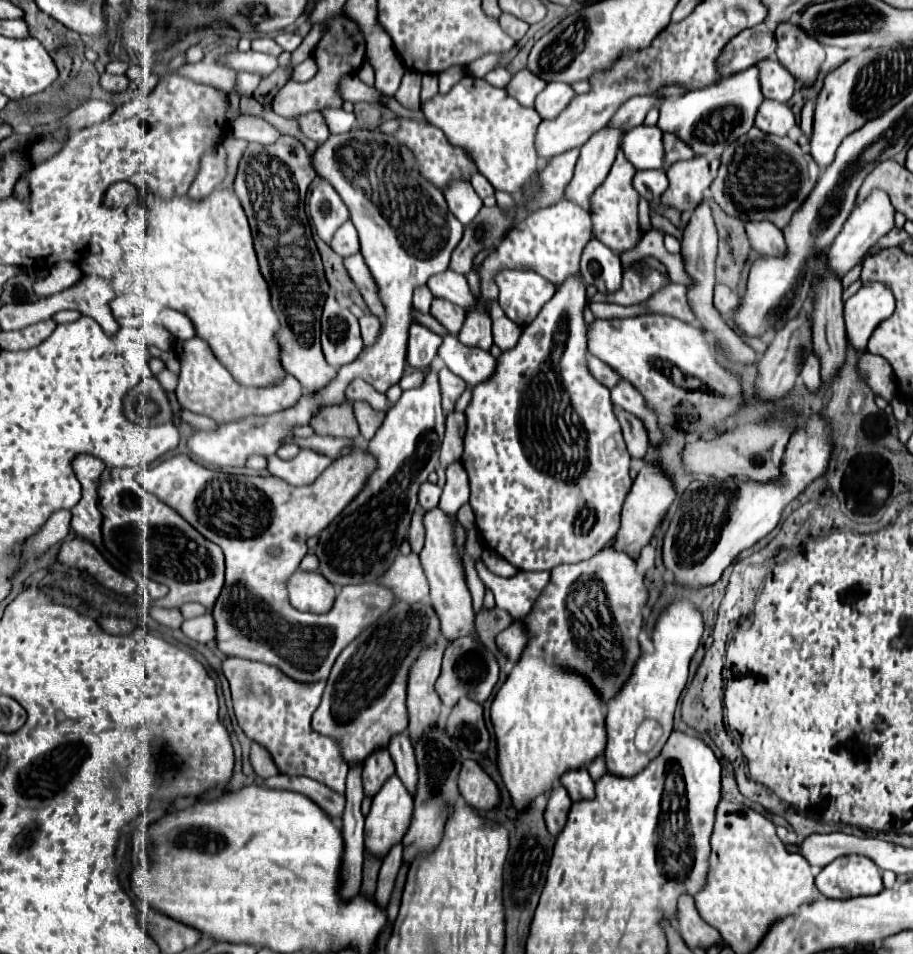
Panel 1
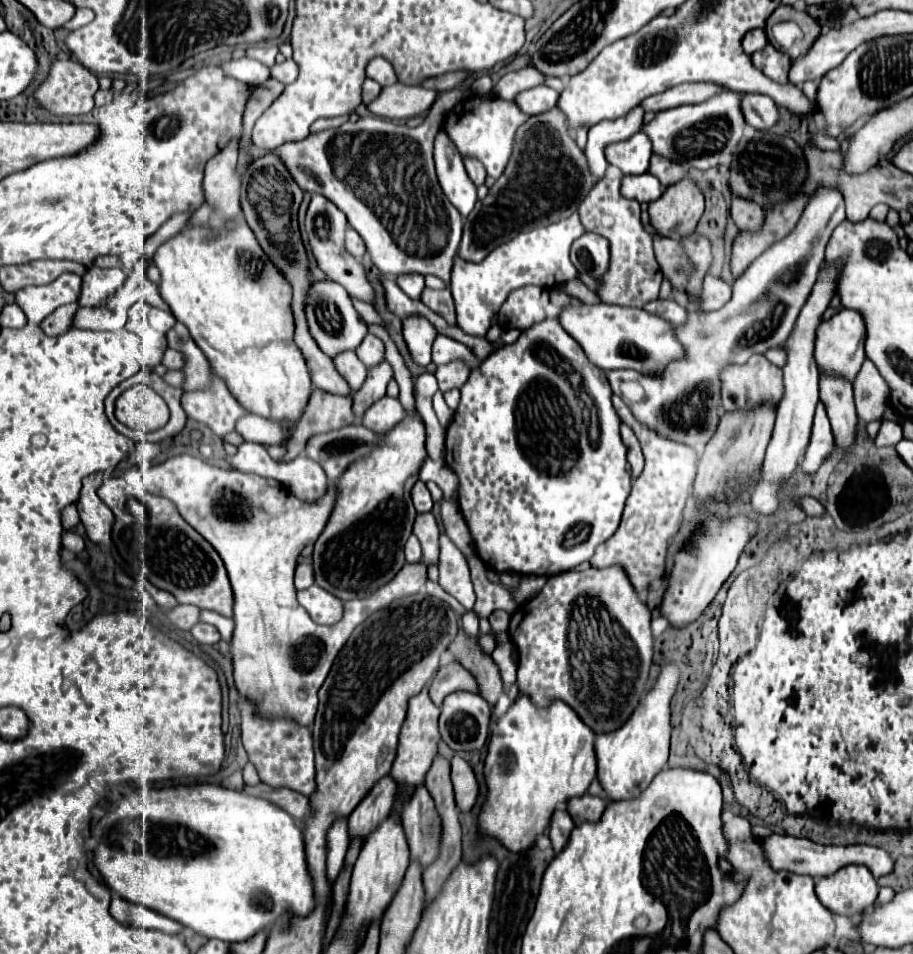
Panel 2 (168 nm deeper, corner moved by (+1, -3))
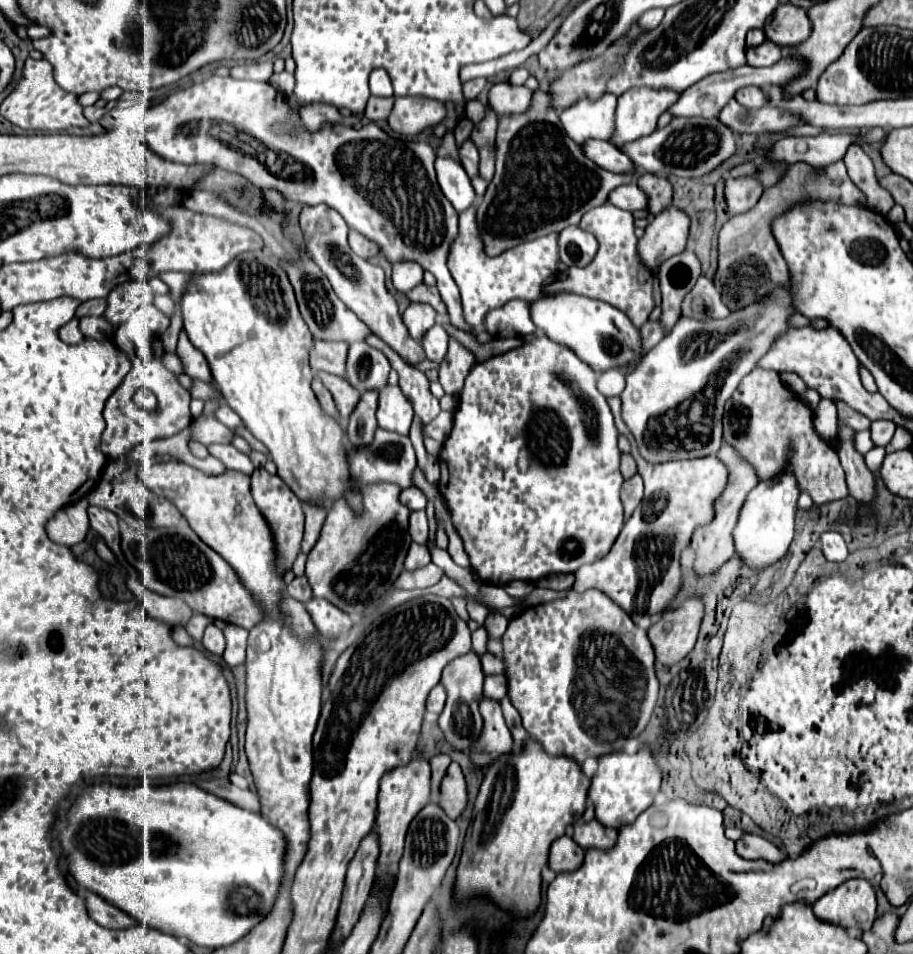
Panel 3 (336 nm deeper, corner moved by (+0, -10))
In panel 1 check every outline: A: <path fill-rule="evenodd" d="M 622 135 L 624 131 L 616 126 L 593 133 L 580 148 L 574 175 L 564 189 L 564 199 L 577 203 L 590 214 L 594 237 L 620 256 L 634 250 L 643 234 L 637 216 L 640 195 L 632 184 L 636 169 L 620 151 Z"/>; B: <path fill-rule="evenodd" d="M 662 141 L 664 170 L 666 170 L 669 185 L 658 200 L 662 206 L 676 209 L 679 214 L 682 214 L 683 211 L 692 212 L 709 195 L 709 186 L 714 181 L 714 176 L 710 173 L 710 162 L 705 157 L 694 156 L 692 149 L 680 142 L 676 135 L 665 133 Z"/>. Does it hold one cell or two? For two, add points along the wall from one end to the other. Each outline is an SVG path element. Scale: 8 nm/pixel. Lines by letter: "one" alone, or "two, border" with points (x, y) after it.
A: two, border (619, 151), (616, 153), (610, 169), (591, 193), (588, 199), (588, 211)
B: two, border (694, 157), (677, 160), (665, 169)

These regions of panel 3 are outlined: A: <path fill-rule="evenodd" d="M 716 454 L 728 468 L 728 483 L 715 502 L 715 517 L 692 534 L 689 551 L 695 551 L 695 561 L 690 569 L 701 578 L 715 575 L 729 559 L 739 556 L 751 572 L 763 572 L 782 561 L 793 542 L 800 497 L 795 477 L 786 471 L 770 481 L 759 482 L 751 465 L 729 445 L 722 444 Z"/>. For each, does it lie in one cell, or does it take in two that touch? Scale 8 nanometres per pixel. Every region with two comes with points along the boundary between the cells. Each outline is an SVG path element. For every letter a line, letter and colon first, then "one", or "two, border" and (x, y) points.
A: two, border (760, 482), (746, 495), (731, 532), (732, 545), (736, 555)

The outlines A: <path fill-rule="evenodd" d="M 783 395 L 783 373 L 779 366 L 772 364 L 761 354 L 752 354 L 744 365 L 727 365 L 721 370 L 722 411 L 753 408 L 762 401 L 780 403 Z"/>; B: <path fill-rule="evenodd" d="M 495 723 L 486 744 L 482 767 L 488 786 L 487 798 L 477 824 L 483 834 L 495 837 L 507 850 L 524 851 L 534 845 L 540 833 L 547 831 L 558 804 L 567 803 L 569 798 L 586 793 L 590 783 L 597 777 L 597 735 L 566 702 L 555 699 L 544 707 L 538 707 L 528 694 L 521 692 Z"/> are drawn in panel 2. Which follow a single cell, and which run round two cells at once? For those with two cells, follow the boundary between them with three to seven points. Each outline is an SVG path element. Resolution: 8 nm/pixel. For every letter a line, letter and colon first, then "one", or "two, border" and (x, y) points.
A: one
B: one

